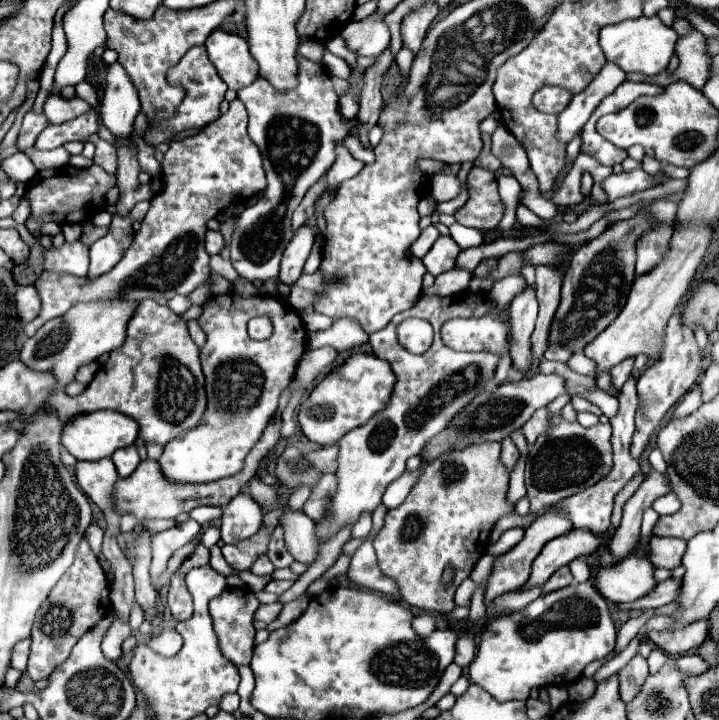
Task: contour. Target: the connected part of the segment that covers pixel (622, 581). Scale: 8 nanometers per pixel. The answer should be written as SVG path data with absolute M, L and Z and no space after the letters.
M632 556L610 568L598 568L594 588L610 602L632 602L656 586L652 570L648 558Z

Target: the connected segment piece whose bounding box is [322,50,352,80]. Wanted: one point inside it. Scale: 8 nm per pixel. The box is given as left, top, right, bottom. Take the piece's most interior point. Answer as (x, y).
(336, 66)

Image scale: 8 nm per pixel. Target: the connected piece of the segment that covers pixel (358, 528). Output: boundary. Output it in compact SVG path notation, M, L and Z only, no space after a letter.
M370 514L360 516L360 520L352 526L352 538L364 538L364 536L368 536L370 534L370 528L372 528Z

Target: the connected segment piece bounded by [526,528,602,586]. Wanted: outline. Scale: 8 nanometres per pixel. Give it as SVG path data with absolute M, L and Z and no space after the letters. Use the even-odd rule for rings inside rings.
M572 528L570 532L546 542L532 564L532 574L526 586L542 586L552 576L552 572L570 564L582 554L594 552L600 542L600 536L594 536L588 532L588 528Z

